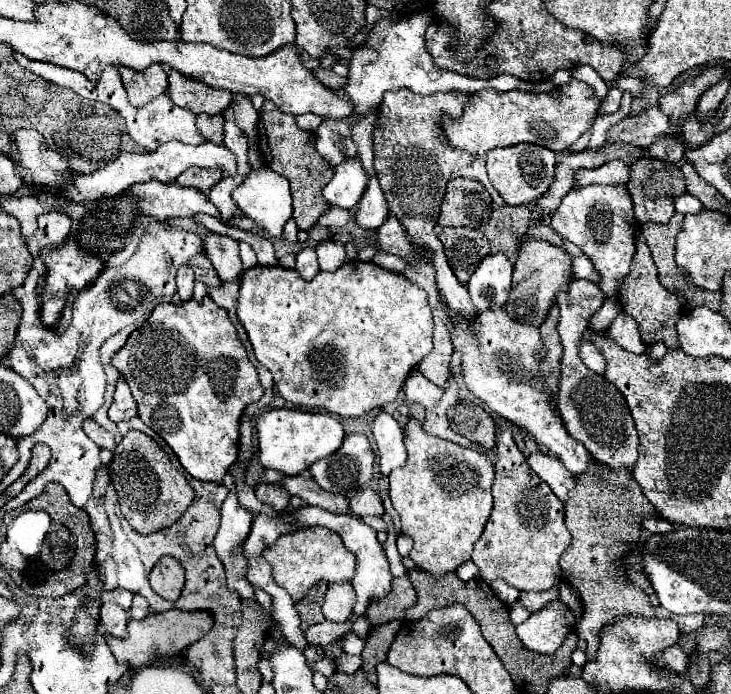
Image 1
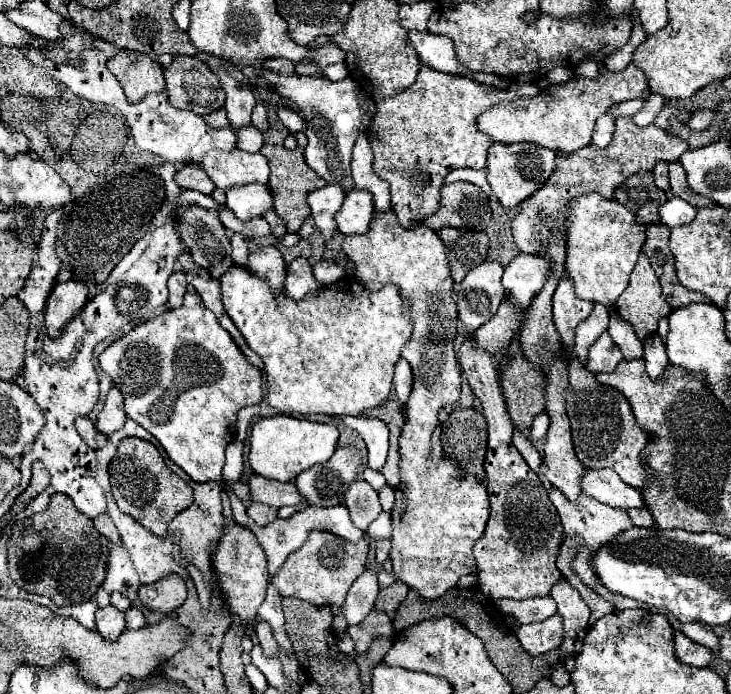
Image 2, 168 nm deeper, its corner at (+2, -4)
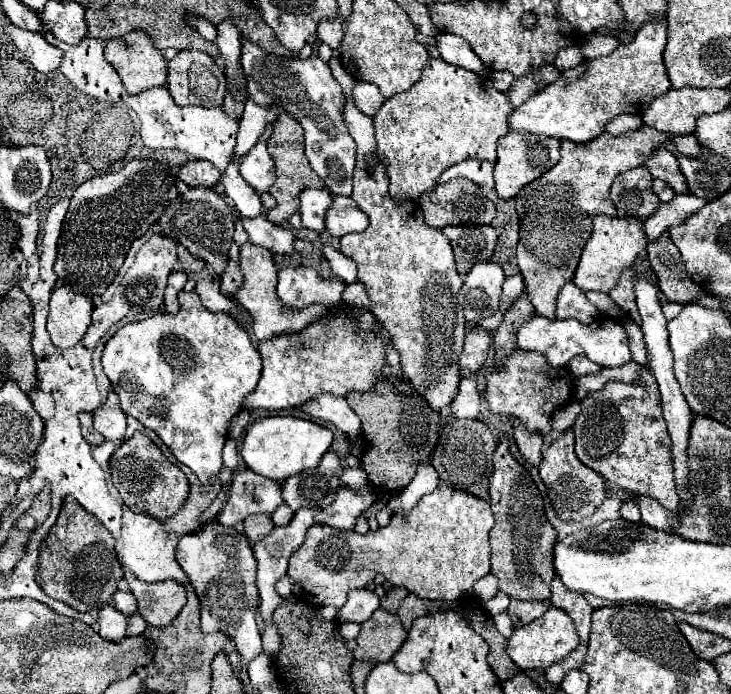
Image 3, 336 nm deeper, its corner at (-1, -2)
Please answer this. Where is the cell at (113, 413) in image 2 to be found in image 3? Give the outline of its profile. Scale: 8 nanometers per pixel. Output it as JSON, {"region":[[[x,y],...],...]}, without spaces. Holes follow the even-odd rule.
{"region":[[[109,391],[107,401],[93,413],[95,429],[109,441],[121,441],[125,435],[125,413],[119,407],[115,391]]]}

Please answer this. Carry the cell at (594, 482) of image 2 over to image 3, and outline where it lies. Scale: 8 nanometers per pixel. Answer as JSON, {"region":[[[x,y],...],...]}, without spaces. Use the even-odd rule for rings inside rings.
{"region":[[[631,495],[633,501],[637,501],[639,509],[641,509],[641,519],[643,523],[655,527],[655,529],[663,529],[663,531],[673,531],[671,529],[671,519],[673,513],[663,509],[659,503],[655,503],[655,499],[651,497],[643,497],[643,495]]]}

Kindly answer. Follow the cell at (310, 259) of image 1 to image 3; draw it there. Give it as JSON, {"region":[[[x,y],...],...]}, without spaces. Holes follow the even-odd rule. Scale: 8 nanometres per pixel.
{"region":[[[285,267],[279,271],[277,295],[293,309],[303,309],[311,303],[335,307],[341,301],[347,283],[341,279],[323,279],[311,267]]]}

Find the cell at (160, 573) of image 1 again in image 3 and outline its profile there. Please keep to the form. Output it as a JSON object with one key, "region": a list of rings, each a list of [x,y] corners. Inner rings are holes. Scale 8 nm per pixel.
{"region":[[[123,569],[123,571],[131,587],[131,593],[137,597],[139,613],[147,623],[155,627],[165,627],[179,615],[179,611],[187,601],[185,587],[181,583],[177,581],[147,583],[131,575],[129,569]]]}

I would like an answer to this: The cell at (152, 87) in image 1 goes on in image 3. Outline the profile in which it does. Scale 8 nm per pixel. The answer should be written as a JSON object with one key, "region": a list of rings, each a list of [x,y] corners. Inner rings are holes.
{"region":[[[133,31],[121,39],[109,39],[107,47],[105,47],[105,59],[107,59],[107,63],[111,63],[115,67],[115,71],[119,73],[119,77],[123,81],[125,91],[131,95],[137,95],[151,87],[165,85],[165,81],[167,81],[167,61],[163,59],[161,51],[153,47],[151,39],[143,33]]]}

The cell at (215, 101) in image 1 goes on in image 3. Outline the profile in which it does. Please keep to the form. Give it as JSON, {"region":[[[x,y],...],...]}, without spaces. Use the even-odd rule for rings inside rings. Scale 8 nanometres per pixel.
{"region":[[[189,49],[189,51],[179,51],[167,67],[167,89],[175,103],[179,107],[185,105],[201,105],[201,107],[217,107],[223,103],[225,97],[225,75],[223,71],[215,65],[215,61],[201,51]]]}

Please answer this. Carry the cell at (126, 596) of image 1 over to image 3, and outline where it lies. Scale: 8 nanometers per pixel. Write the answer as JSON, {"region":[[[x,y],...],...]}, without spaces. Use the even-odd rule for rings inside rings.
{"region":[[[117,591],[113,595],[113,607],[129,617],[129,615],[137,613],[137,599],[131,591]]]}

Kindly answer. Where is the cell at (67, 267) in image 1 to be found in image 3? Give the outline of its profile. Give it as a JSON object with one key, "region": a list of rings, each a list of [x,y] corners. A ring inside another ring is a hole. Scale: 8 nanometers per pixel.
{"region":[[[69,285],[57,287],[51,295],[47,317],[47,331],[51,341],[59,349],[79,343],[91,323],[91,309],[91,297],[75,293],[69,289]]]}

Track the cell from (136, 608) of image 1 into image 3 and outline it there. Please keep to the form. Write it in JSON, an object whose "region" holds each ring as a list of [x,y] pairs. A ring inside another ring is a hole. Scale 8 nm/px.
{"region":[[[133,613],[133,615],[129,617],[129,629],[127,629],[127,635],[141,635],[141,633],[145,631],[145,627],[147,627],[145,619],[143,619],[139,613]]]}

